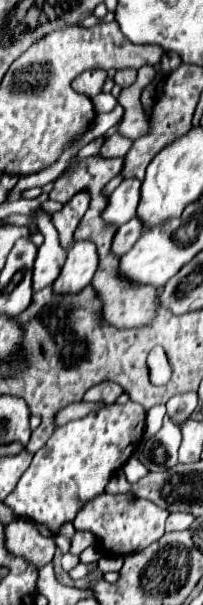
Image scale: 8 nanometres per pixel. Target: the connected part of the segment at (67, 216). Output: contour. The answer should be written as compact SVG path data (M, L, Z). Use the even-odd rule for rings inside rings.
M78 191L68 203L64 203L64 207L56 213L52 213L52 223L60 233L60 243L64 249L68 249L74 241L72 241L72 233L76 229L76 225L80 223L82 215L86 213L90 203L90 193L88 191Z

